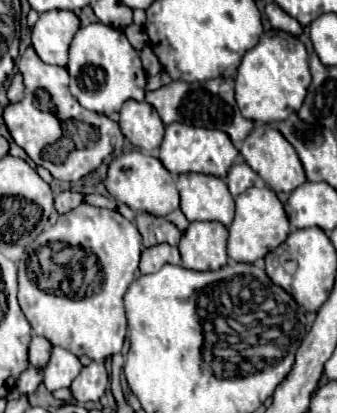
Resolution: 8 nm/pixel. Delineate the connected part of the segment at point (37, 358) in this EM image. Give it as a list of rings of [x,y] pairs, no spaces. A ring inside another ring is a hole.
[[[32,336],[32,342],[30,342],[30,352],[28,352],[28,358],[30,358],[30,364],[36,368],[36,370],[42,370],[48,360],[50,360],[50,352],[52,352],[52,344],[44,338],[44,336]]]

